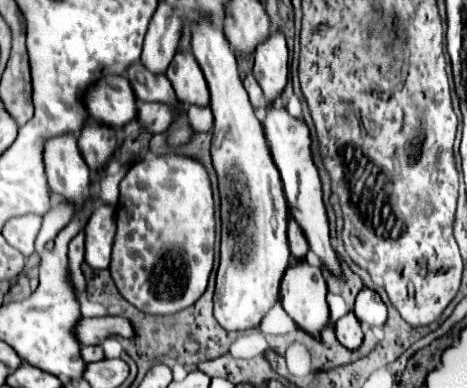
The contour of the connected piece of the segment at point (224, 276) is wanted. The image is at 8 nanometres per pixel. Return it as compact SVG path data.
M202 20L192 24L192 54L198 60L208 88L210 108L214 112L212 130L212 166L218 176L222 246L216 274L214 318L228 332L256 328L278 300L280 280L290 262L286 238L288 204L284 194L272 198L272 170L268 166L270 148L264 128L254 114L248 94L242 86L236 56L220 26Z

